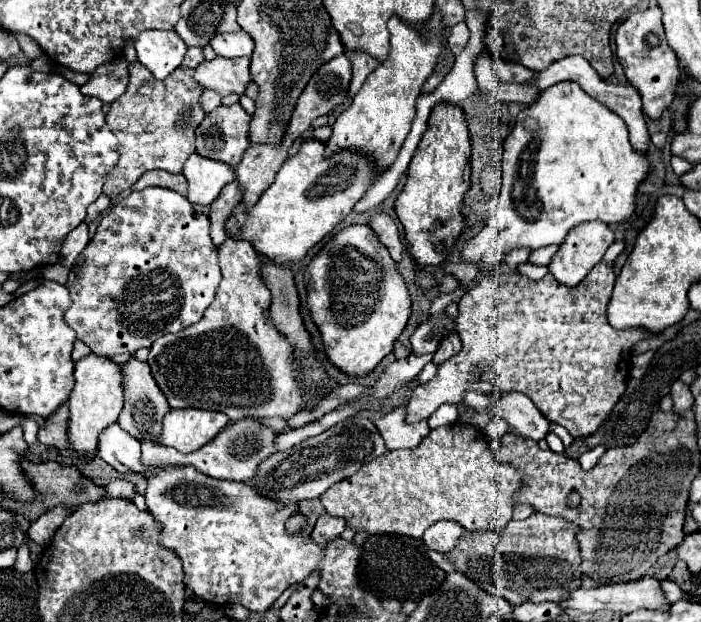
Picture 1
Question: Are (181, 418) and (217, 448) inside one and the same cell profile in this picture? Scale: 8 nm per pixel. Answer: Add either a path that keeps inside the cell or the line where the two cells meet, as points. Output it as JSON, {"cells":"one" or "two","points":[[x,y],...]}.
{"cells":"two","points":[[176,450],[180,451],[180,453],[198,451],[198,449],[206,446],[206,443],[214,439],[216,435],[219,435],[222,429],[230,423]]}

